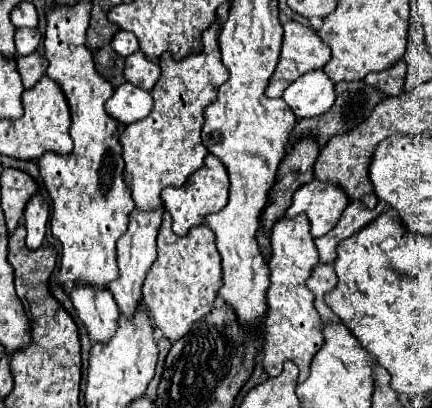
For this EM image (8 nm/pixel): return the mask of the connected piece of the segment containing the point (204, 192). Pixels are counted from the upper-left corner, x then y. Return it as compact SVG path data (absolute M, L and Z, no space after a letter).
M207 154L207 160L205 160L205 166L199 168L199 172L195 172L187 184L179 186L179 188L165 188L161 192L161 200L167 208L167 212L171 214L173 218L173 232L177 236L185 236L193 226L199 226L207 214L213 214L213 212L219 212L225 204L227 204L227 194L229 194L229 174L227 174L227 168L221 164L219 158Z

